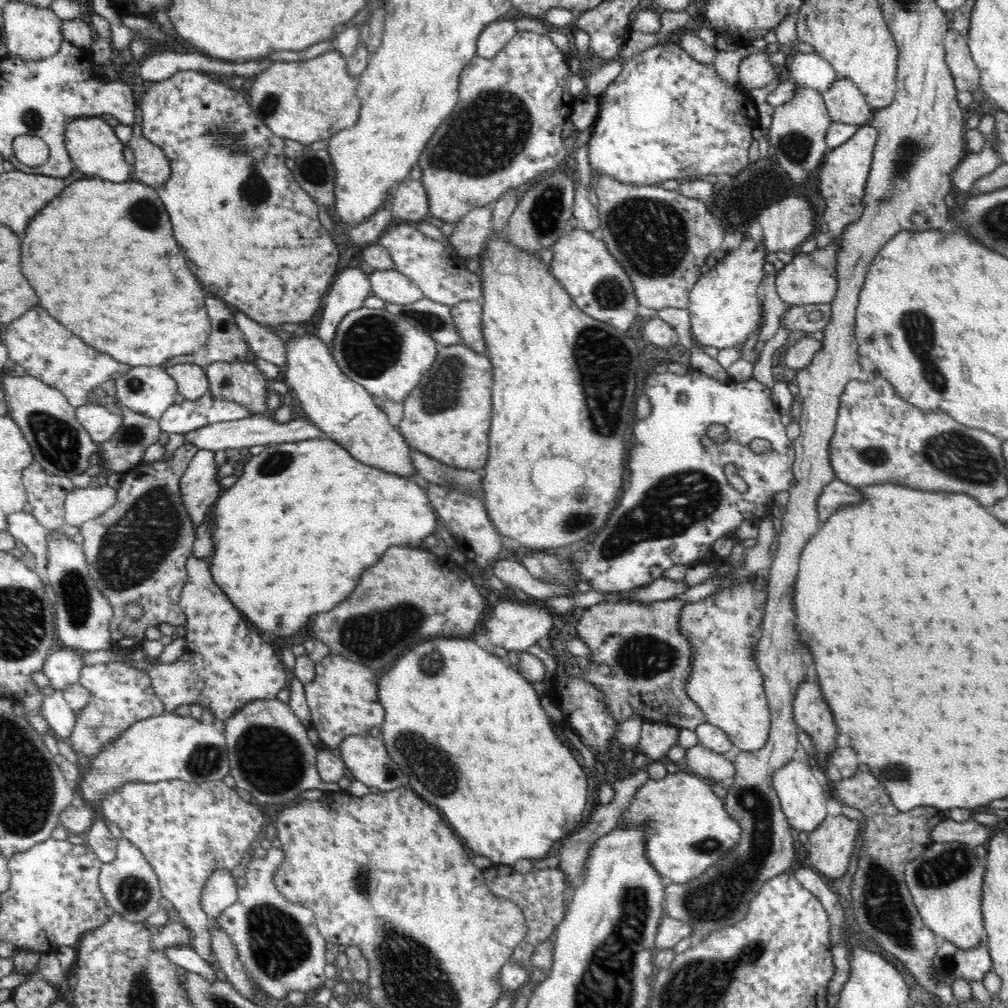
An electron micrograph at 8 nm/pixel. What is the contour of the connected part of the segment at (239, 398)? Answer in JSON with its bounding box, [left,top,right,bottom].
[204,361,271,414]

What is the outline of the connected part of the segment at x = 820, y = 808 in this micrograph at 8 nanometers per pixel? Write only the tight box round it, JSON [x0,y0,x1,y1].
[772,759,828,833]

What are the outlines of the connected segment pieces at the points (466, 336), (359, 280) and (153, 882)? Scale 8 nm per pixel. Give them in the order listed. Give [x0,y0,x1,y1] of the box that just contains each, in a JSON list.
[[450,300,487,353],[317,267,370,348],[99,837,163,922]]

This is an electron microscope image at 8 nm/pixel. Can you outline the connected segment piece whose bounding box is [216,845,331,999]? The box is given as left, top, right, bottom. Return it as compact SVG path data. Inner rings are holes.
M266 845L247 864L236 902L224 908L216 919L217 926L232 940L248 977L276 999L282 999L292 991L307 993L322 986L326 982L324 966L331 959L326 949L327 940L316 926L314 913L286 900L274 885L276 870L284 860L284 852Z

